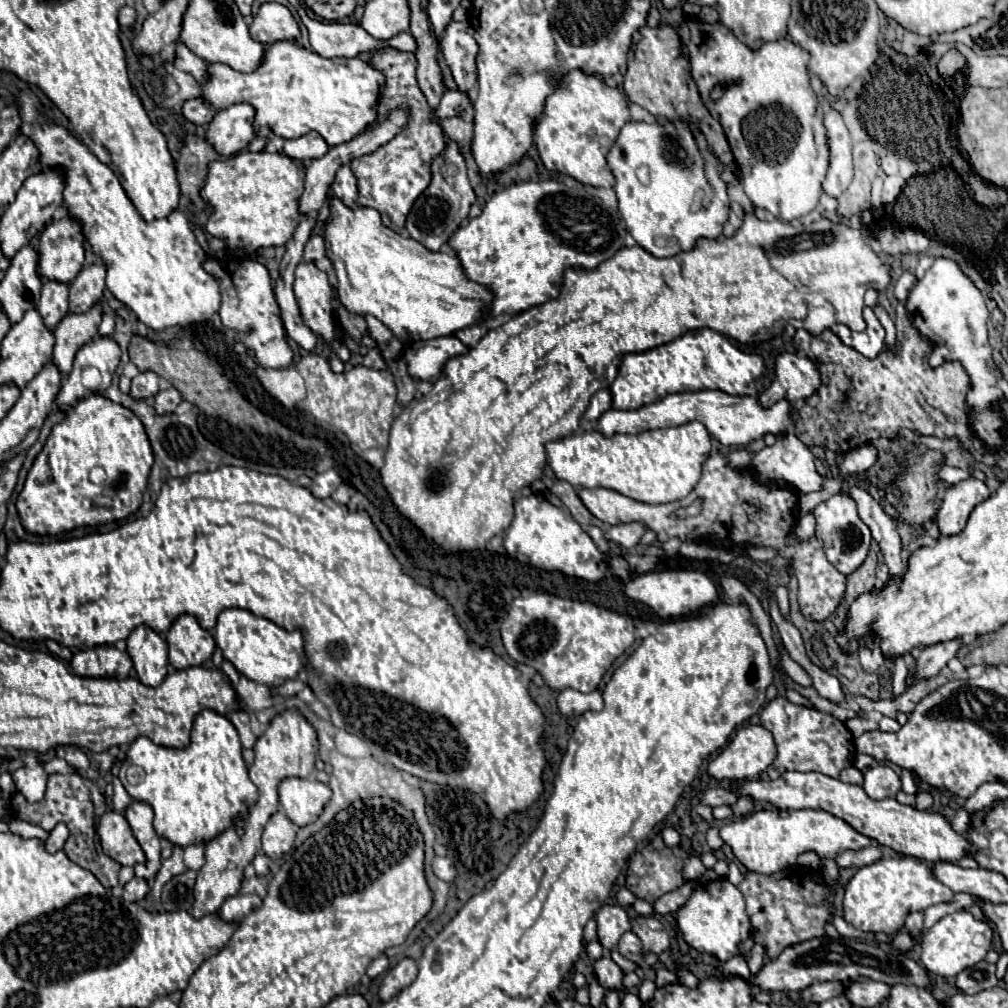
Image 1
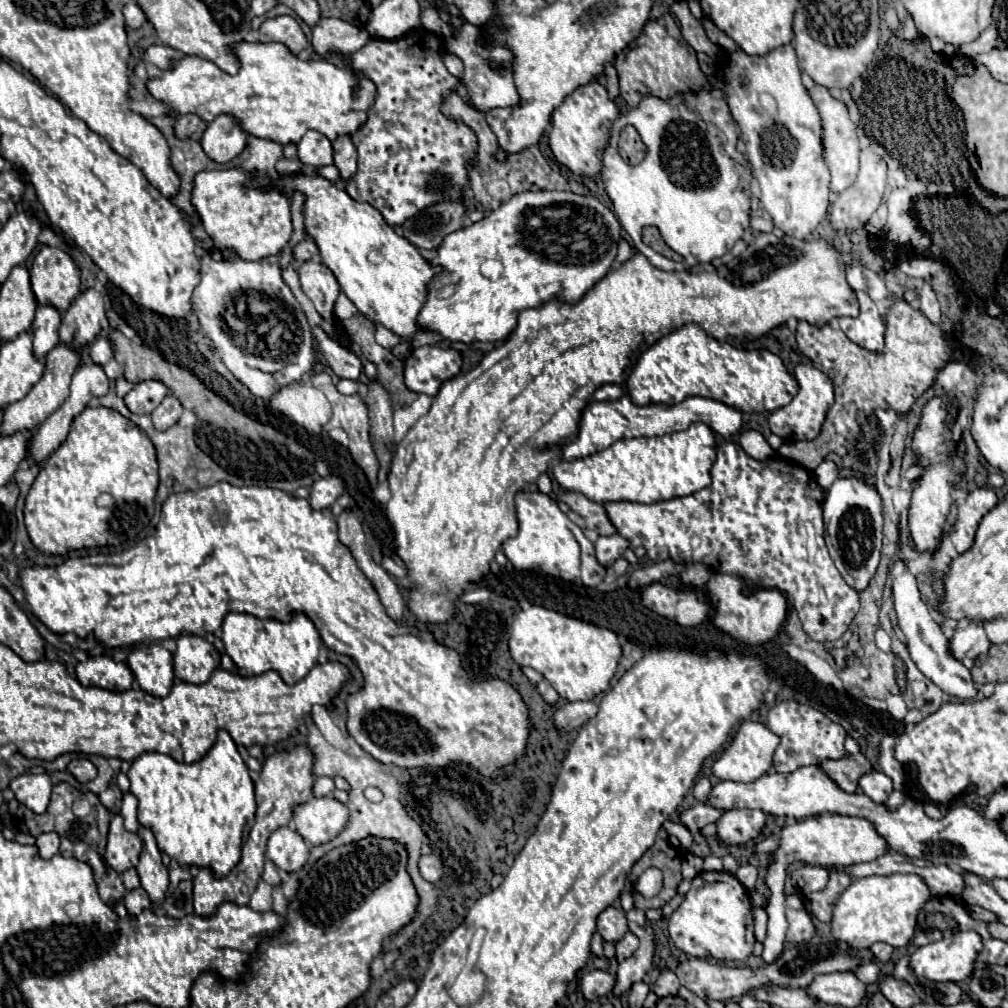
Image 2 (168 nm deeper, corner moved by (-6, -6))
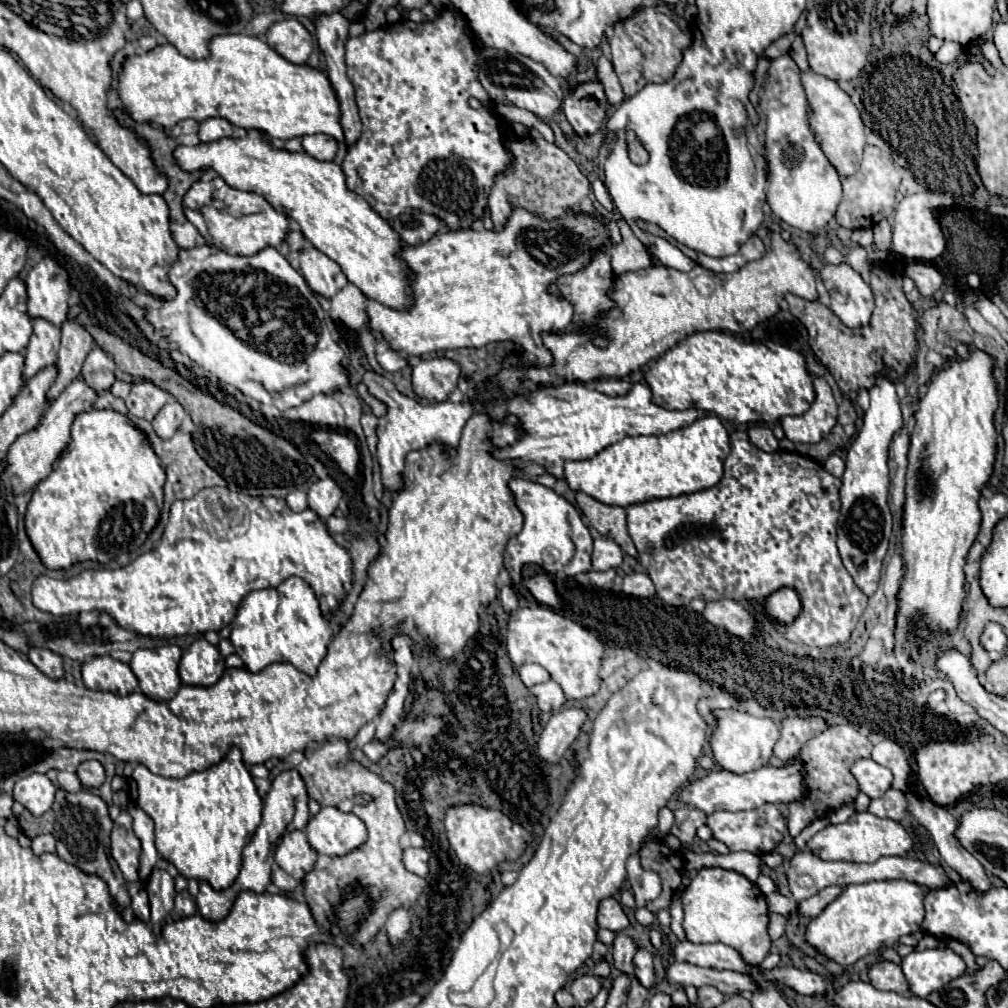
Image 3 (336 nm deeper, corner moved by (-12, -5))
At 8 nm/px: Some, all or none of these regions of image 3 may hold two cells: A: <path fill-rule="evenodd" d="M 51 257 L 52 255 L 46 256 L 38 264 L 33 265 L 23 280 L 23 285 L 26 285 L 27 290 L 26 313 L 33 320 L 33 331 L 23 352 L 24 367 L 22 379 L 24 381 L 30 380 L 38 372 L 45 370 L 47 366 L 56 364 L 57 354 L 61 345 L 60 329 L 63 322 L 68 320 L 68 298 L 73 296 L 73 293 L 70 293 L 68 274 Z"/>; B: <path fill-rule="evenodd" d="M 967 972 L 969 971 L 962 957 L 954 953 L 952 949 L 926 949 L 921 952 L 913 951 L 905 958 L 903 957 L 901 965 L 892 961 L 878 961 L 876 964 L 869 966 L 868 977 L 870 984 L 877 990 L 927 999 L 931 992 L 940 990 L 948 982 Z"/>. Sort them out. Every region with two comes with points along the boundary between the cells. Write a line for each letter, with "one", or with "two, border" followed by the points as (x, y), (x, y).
A: two, border (33, 321), (37, 318), (45, 319), (59, 330)
B: two, border (901, 965), (901, 972), (908, 985), (909, 994)

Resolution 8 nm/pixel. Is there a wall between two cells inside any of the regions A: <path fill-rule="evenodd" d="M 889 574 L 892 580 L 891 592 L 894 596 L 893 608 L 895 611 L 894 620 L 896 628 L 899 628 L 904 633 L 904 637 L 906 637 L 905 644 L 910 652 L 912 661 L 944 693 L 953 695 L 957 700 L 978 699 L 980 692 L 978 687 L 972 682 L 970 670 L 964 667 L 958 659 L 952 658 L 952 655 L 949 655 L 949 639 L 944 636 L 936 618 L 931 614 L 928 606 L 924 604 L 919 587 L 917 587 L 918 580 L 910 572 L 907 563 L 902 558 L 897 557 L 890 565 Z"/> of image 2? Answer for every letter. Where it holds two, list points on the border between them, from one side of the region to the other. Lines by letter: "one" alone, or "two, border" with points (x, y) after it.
A: one

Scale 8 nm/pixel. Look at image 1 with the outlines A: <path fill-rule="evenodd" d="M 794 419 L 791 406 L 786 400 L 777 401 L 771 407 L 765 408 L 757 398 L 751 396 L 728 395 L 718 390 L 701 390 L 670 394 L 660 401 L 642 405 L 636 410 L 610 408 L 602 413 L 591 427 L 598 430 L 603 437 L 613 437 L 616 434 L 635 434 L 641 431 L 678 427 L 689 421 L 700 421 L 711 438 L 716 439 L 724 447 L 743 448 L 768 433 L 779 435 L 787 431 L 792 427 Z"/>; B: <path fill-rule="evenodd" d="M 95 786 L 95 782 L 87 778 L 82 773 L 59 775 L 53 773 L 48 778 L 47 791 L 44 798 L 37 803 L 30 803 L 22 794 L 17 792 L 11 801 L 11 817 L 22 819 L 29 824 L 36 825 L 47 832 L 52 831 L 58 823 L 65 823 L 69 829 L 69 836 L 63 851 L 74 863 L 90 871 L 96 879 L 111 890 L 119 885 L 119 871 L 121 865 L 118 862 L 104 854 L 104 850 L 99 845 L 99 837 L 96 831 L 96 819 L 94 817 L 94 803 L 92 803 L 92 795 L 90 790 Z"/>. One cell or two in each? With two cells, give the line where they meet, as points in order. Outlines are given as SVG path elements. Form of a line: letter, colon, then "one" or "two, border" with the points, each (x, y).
A: one
B: one

